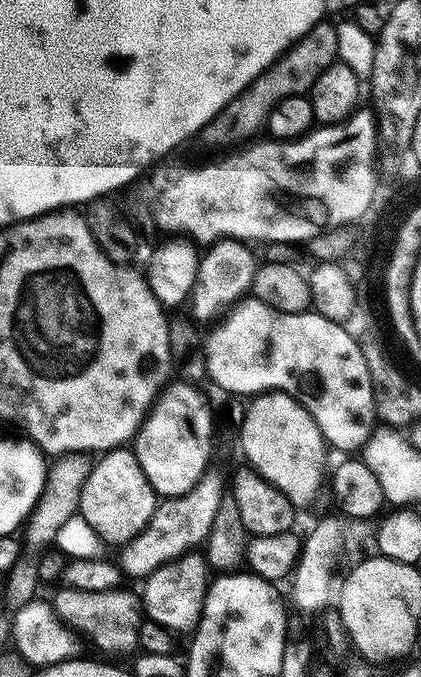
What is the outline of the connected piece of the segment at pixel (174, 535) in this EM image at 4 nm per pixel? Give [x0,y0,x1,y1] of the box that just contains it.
[123,470,225,578]

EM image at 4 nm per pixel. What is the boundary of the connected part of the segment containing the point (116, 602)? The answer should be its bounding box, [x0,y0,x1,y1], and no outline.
[50,586,142,652]

